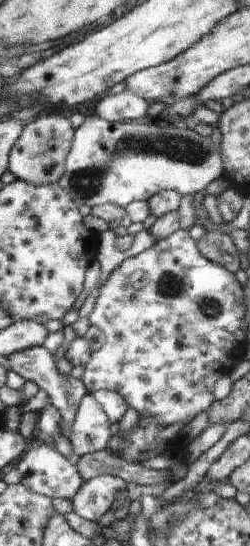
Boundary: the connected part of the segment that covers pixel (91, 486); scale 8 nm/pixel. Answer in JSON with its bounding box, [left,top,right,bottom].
[70,475,127,522]

